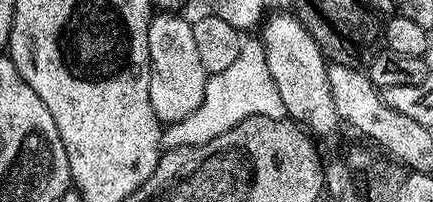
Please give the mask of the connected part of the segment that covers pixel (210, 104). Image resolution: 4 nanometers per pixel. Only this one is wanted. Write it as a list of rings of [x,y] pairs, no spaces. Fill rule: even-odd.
[[[257,38],[246,39],[242,43],[239,58],[235,58],[235,63],[229,69],[219,70],[219,74],[206,79],[203,102],[199,102],[199,110],[168,125],[162,131],[161,142],[166,149],[203,146],[219,138],[219,134],[227,134],[227,130],[239,126],[239,122],[252,116],[286,119],[283,98],[279,98],[279,86],[275,86],[275,78],[271,78],[271,70],[267,70],[265,48]]]

